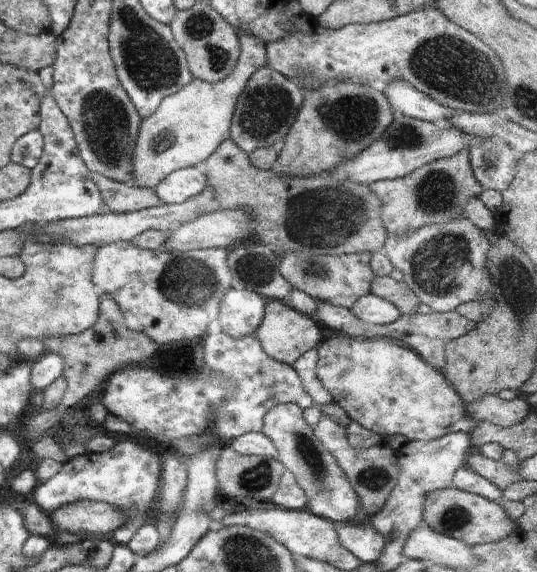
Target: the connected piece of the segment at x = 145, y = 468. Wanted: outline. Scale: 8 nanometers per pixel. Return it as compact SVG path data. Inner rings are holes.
M134 441L118 442L109 451L99 454L89 452L84 458L64 461L56 475L43 484L38 482L37 488L33 491L34 502L46 513L82 500L116 506L125 520L112 531L109 538L116 545L126 546L138 528L151 519L161 481L161 466L156 449Z

